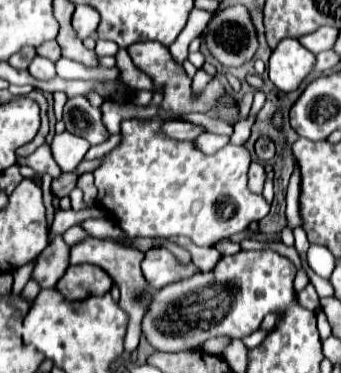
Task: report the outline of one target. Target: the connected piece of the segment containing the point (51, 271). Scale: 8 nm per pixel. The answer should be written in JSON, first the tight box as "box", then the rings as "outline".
{"box":[32,236,70,288],"outline":[[[54,236],[52,242],[44,248],[44,252],[36,258],[32,278],[38,280],[42,288],[54,288],[68,270],[68,266],[70,266],[70,246],[62,240],[62,236]]]}

